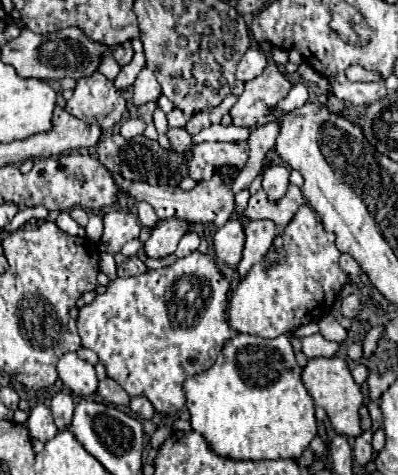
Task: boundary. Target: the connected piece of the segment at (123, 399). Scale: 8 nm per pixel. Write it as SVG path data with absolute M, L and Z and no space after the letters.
M105 378L99 382L99 390L97 390L105 402L115 404L115 406L127 406L129 404L129 394L111 378Z

